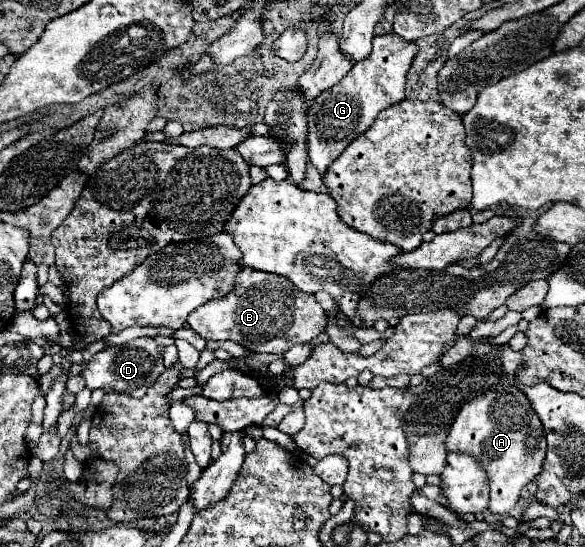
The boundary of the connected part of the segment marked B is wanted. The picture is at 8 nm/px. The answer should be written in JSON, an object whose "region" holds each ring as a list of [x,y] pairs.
{"region":[[[244,267],[236,277],[236,291],[192,311],[188,325],[210,341],[236,341],[256,353],[286,353],[298,341],[312,341],[326,329],[326,313],[312,293],[302,293],[292,281]]]}

